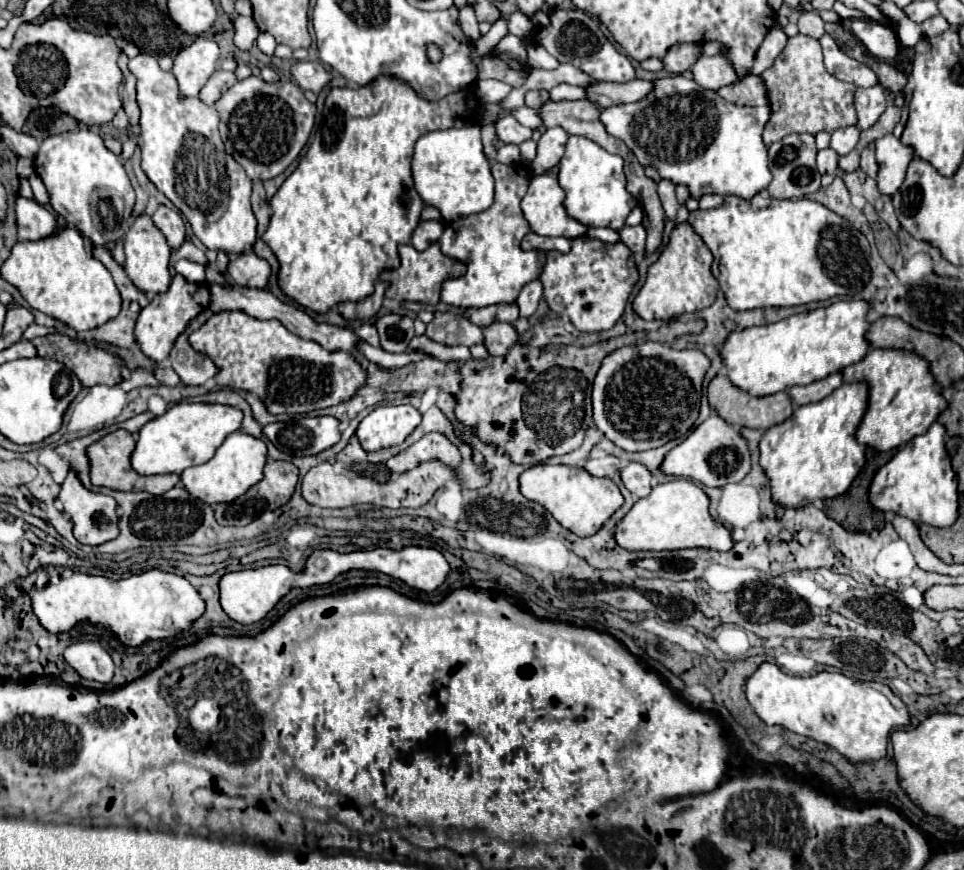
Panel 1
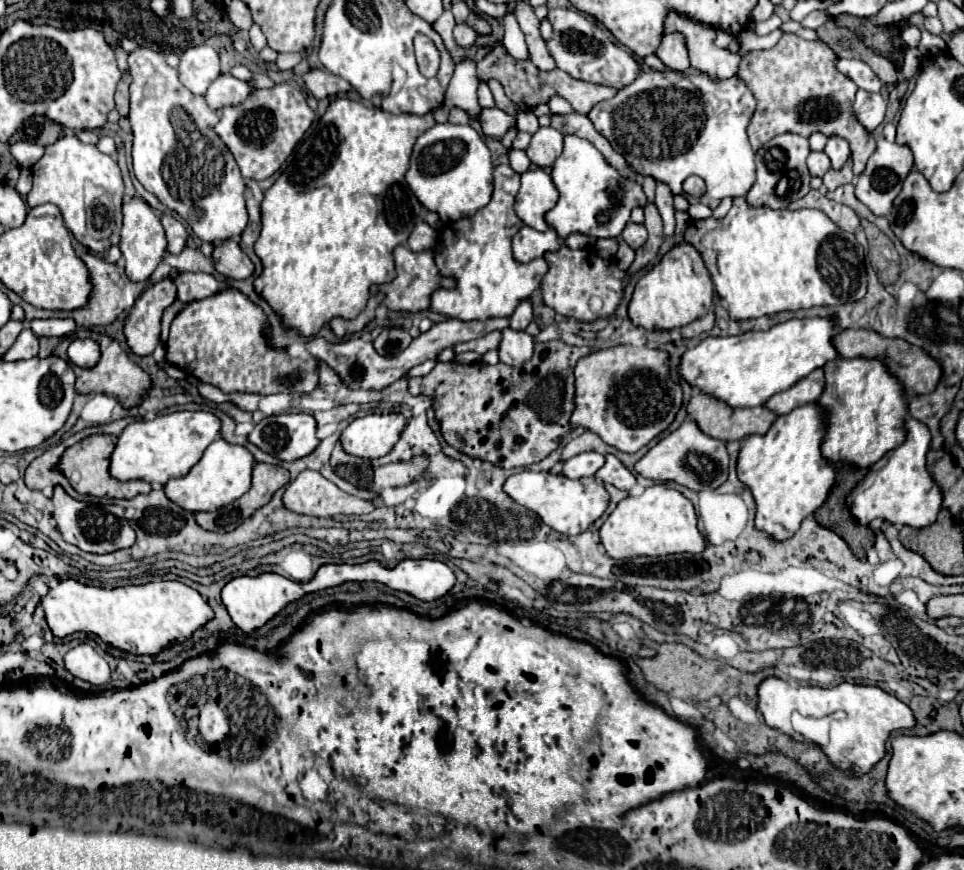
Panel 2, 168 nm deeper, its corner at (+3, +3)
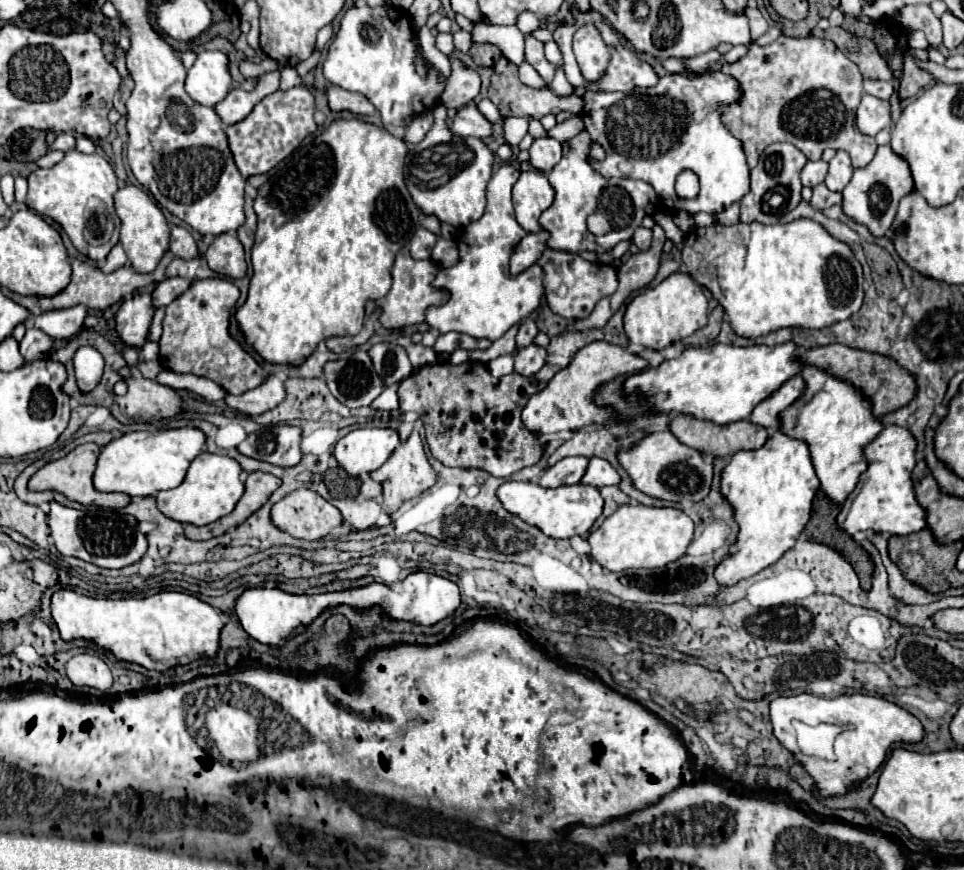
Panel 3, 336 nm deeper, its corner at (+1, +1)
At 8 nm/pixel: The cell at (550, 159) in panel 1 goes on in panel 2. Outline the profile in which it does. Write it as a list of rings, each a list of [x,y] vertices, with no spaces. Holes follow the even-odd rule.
[[[540,128],[534,136],[526,154],[532,164],[546,168],[552,166],[554,160],[562,154],[562,134],[554,128]]]

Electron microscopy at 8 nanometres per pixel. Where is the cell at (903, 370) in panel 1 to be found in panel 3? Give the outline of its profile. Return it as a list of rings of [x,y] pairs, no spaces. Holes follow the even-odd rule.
[[[804,366],[800,374],[806,380],[806,392],[782,414],[782,430],[810,446],[822,490],[830,500],[842,504],[868,466],[864,446],[884,430],[884,424],[870,414],[870,402],[844,378],[834,378],[834,374],[826,374],[826,370],[818,370],[816,366]]]

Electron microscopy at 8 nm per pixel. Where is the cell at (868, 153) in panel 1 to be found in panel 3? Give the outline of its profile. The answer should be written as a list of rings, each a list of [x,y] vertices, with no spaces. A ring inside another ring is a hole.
[[[780,36],[768,46],[750,44],[748,54],[734,62],[722,64],[722,72],[732,74],[740,86],[742,86],[742,98],[736,106],[728,108],[722,114],[722,120],[726,128],[744,144],[744,152],[748,158],[748,166],[754,168],[758,162],[758,156],[762,150],[774,142],[792,142],[796,148],[800,148],[808,160],[814,160],[814,152],[820,154],[826,148],[834,150],[846,150],[852,158],[854,168],[866,166],[874,154],[878,144],[872,136],[862,134],[856,128],[856,108],[860,104],[860,98],[864,94],[862,90],[862,74],[854,62],[850,62],[830,40],[806,36],[806,38],[794,38],[794,36]]]

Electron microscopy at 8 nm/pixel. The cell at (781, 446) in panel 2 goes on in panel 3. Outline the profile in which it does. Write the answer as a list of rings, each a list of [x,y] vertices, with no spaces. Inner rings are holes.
[[[776,430],[758,450],[736,452],[722,472],[722,494],[734,506],[736,522],[740,524],[738,552],[718,564],[714,576],[720,584],[732,586],[738,580],[750,578],[774,564],[790,550],[812,514],[812,500],[820,488],[806,442],[790,438]]]

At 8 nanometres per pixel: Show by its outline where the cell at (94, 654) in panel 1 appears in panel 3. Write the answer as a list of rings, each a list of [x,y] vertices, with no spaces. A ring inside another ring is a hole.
[[[78,654],[66,662],[66,674],[76,686],[90,686],[108,690],[112,686],[112,672],[104,660],[92,654]]]

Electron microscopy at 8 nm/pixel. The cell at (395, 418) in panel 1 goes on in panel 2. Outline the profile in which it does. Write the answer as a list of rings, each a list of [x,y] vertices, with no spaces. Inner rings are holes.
[[[368,414],[356,418],[340,436],[344,452],[374,460],[386,456],[392,446],[400,440],[400,434],[406,426],[402,414]]]

